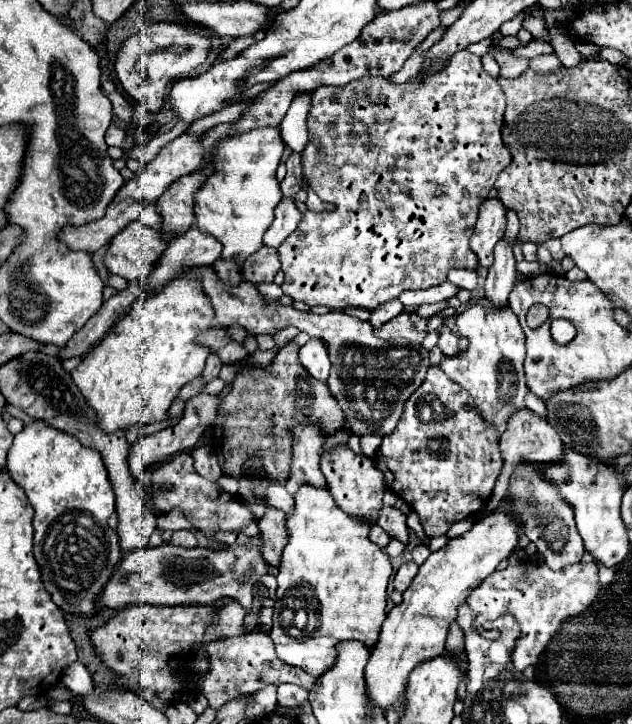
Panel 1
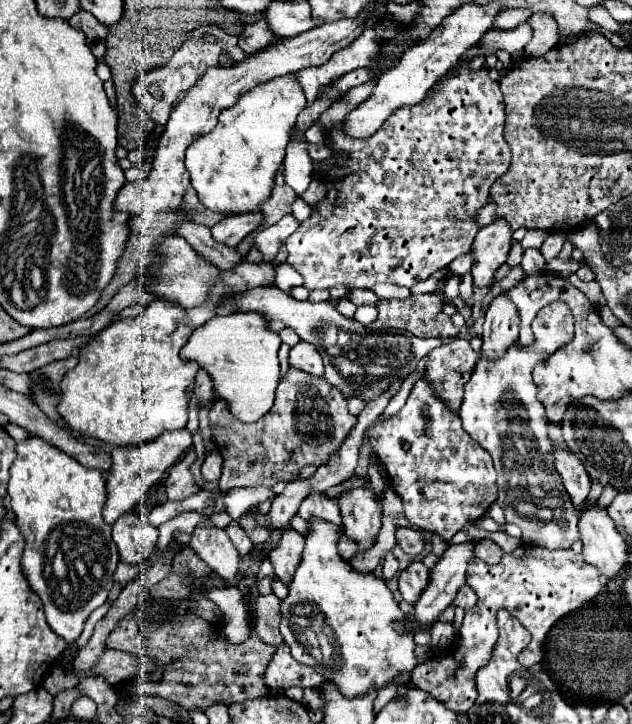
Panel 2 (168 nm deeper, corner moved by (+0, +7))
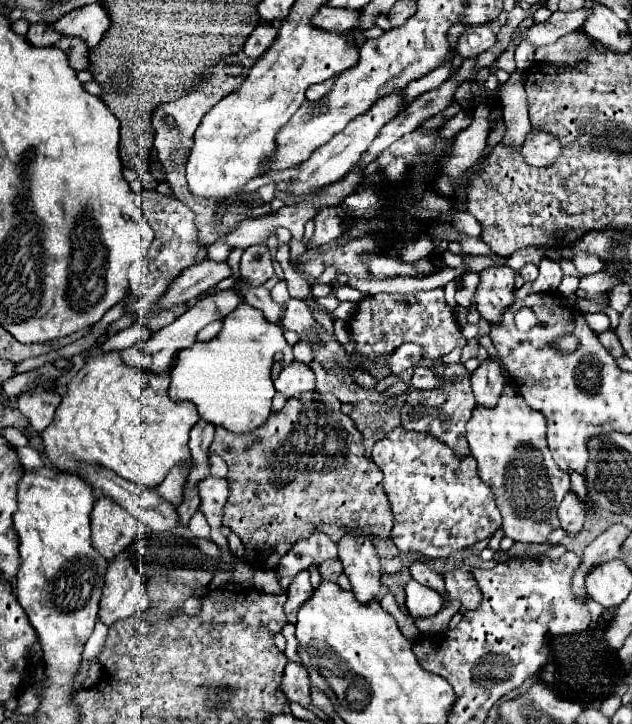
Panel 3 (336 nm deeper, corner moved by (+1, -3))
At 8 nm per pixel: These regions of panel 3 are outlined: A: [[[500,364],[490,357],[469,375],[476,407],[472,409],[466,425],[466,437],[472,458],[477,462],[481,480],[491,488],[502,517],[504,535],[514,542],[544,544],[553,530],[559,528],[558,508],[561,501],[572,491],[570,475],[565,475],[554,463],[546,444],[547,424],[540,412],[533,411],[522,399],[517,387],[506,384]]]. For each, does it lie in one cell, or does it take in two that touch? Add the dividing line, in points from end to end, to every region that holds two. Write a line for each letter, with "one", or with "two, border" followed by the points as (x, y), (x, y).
A: two, border (508, 385), (502, 390), (494, 407), (476, 406)

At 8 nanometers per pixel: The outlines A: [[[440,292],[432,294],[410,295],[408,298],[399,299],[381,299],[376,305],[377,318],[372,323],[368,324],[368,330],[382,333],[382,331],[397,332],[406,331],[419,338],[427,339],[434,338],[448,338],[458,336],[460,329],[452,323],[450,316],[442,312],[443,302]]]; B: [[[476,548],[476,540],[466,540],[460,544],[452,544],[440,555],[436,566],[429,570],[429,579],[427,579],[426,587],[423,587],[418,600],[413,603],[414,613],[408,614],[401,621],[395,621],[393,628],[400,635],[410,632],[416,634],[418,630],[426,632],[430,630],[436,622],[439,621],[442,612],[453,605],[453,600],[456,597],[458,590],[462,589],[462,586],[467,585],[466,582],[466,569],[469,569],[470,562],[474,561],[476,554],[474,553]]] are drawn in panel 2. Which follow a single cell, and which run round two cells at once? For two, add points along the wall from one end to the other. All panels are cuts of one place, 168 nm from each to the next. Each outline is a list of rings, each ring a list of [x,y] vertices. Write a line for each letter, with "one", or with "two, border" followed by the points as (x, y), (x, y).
A: one
B: one

